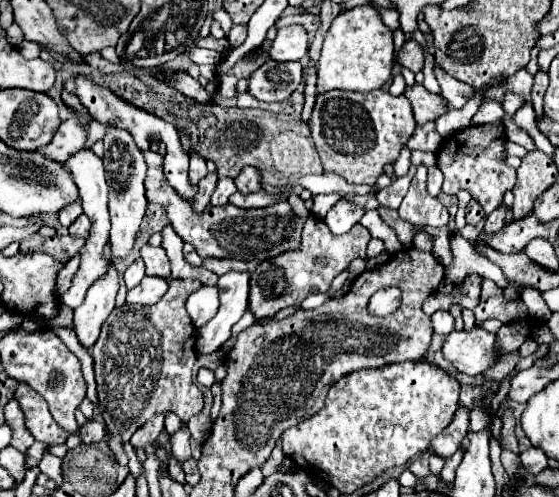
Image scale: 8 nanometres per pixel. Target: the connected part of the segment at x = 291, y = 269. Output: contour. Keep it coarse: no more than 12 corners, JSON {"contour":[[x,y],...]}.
{"contour":[[305,209],[301,245],[257,265],[249,311],[261,319],[325,293],[371,233],[333,235]]}

